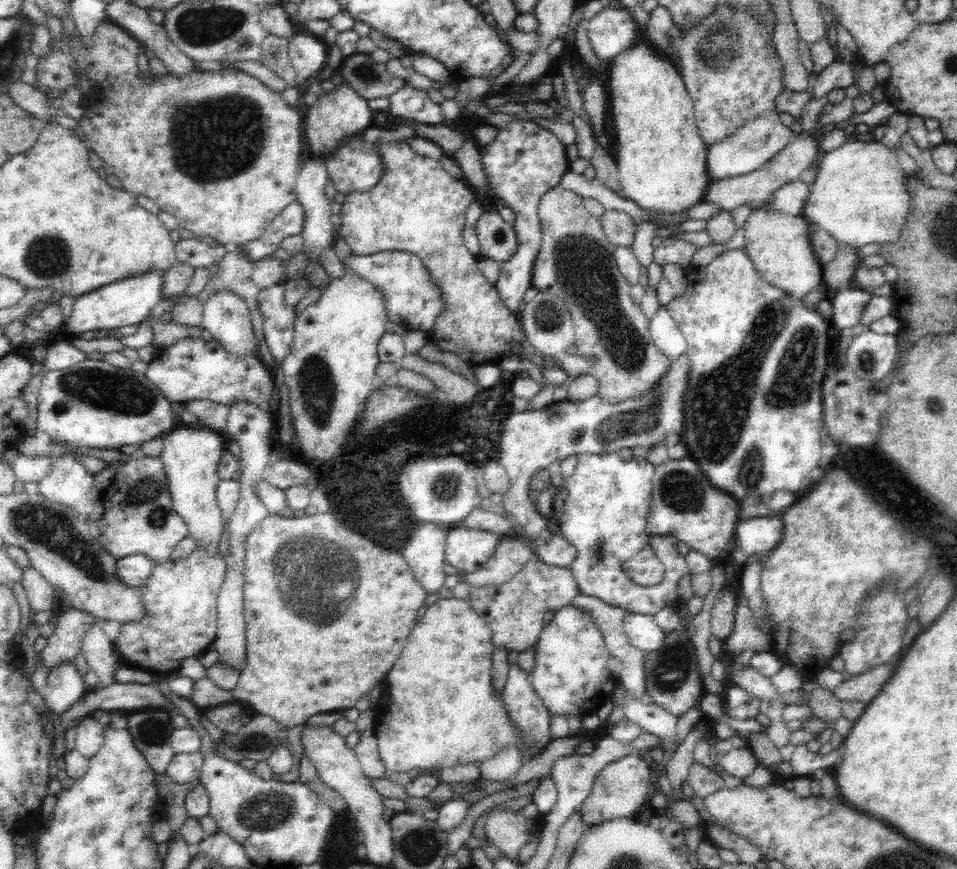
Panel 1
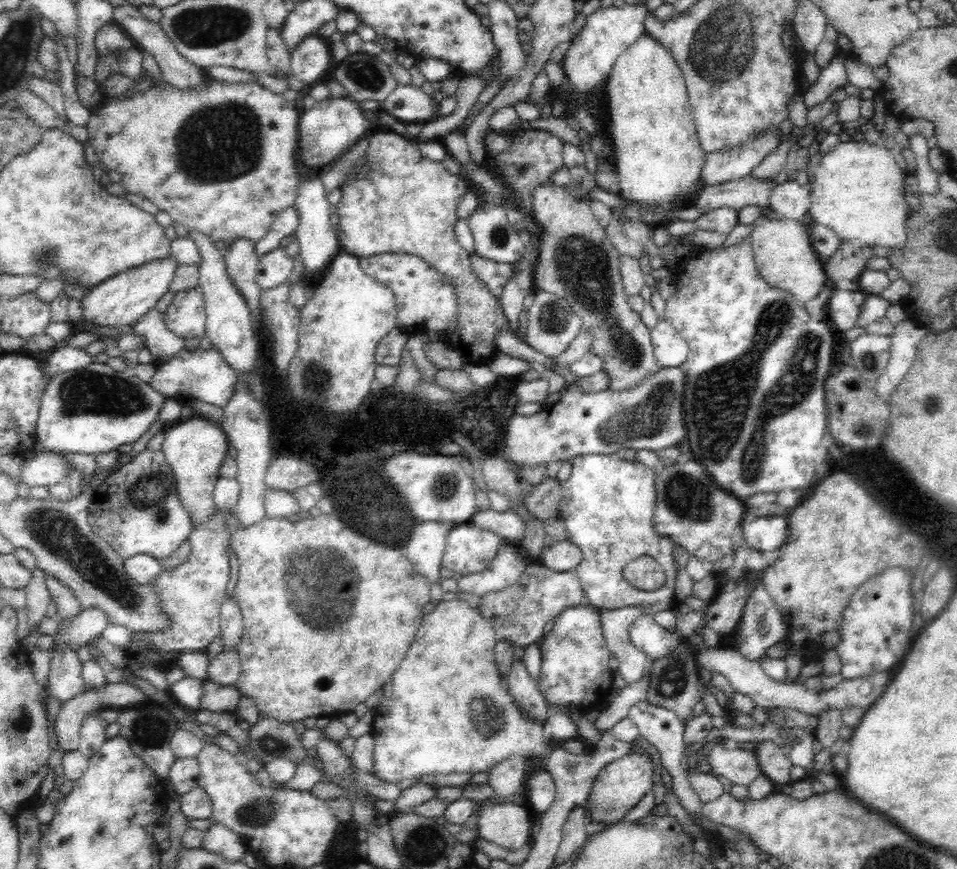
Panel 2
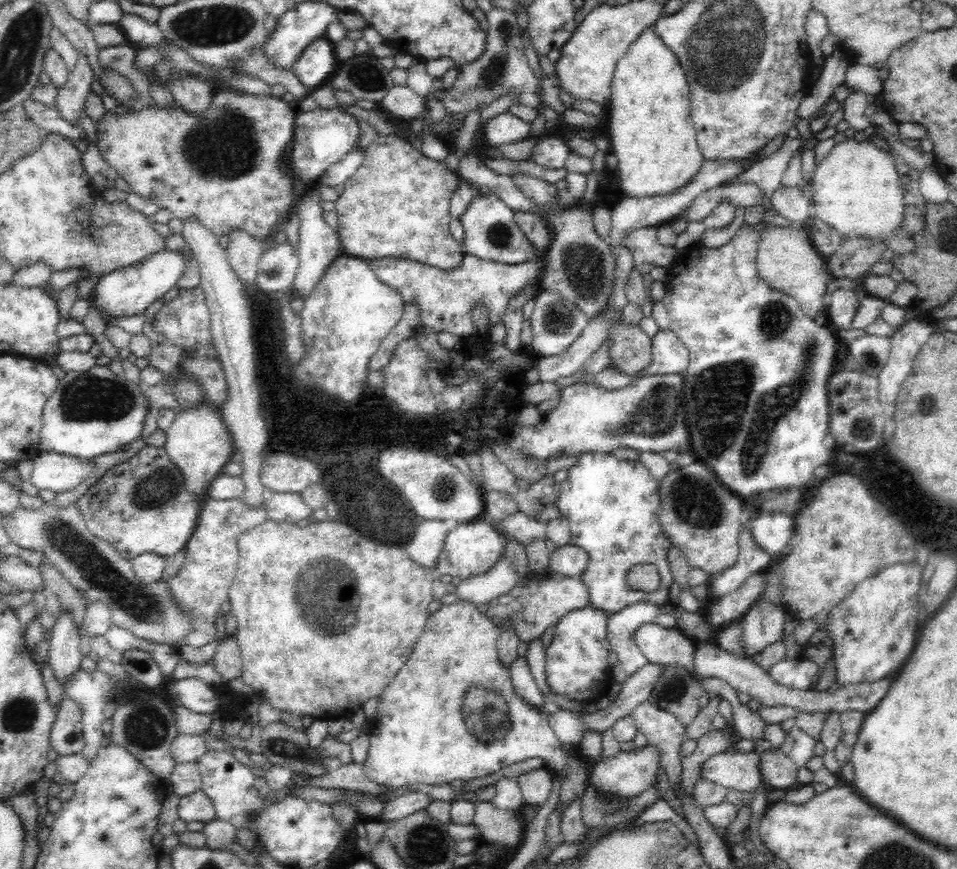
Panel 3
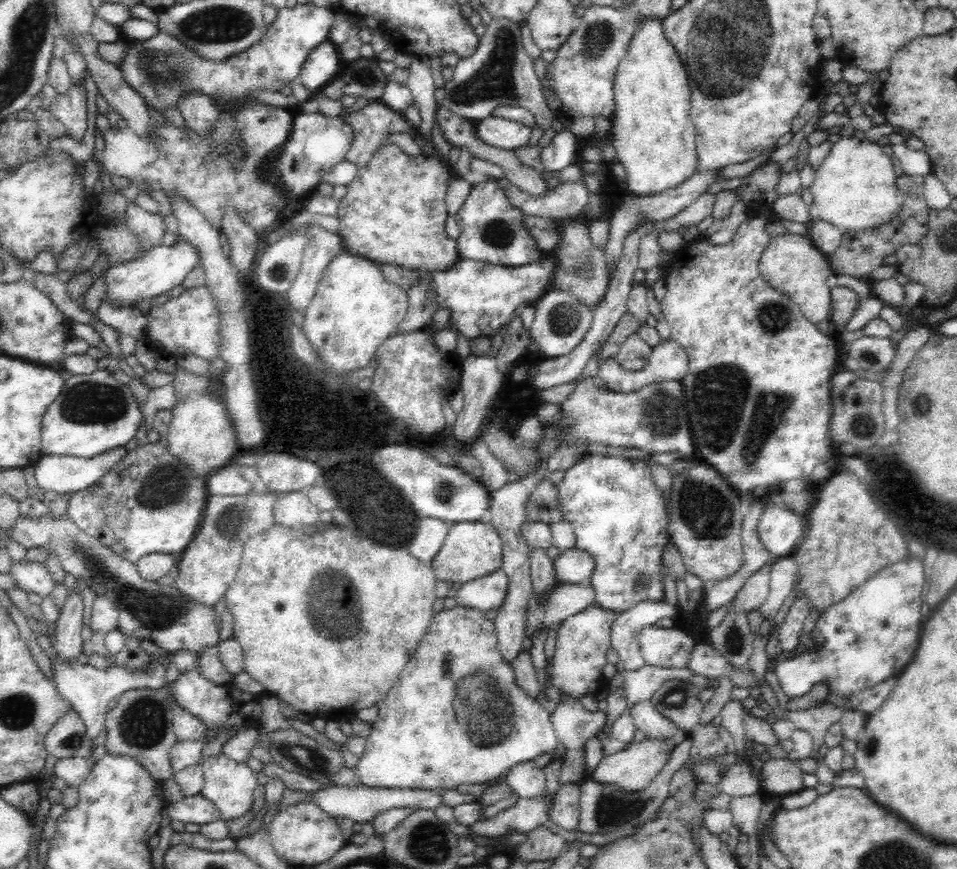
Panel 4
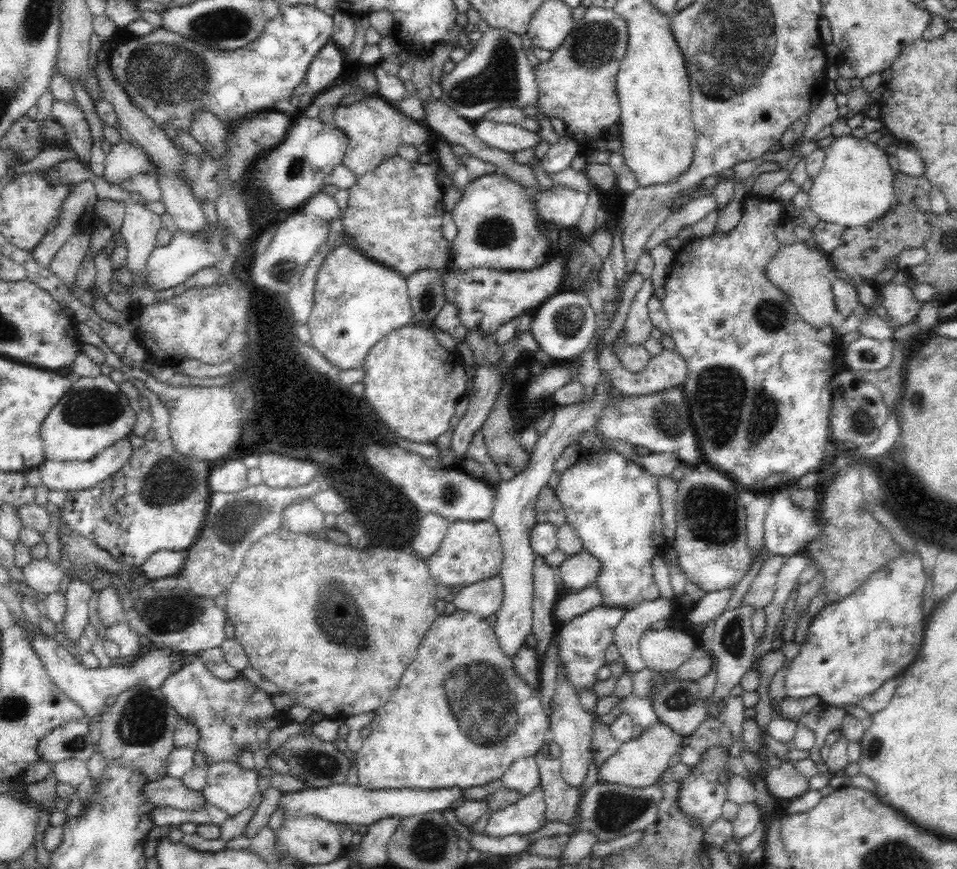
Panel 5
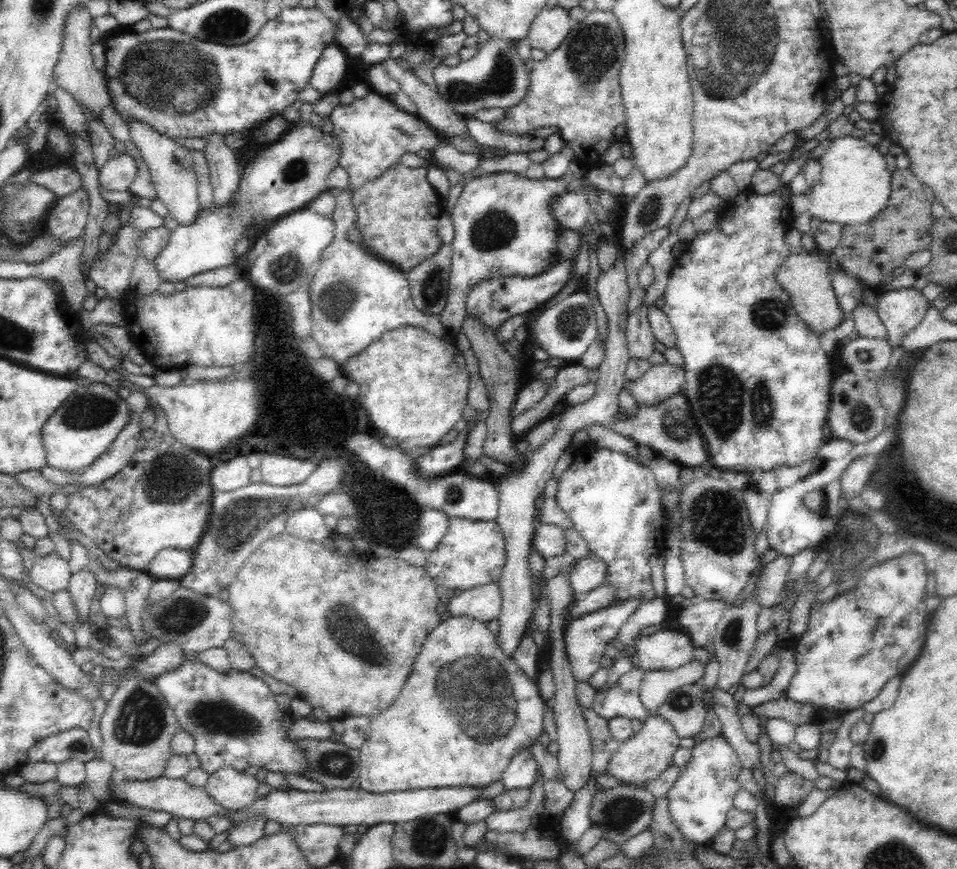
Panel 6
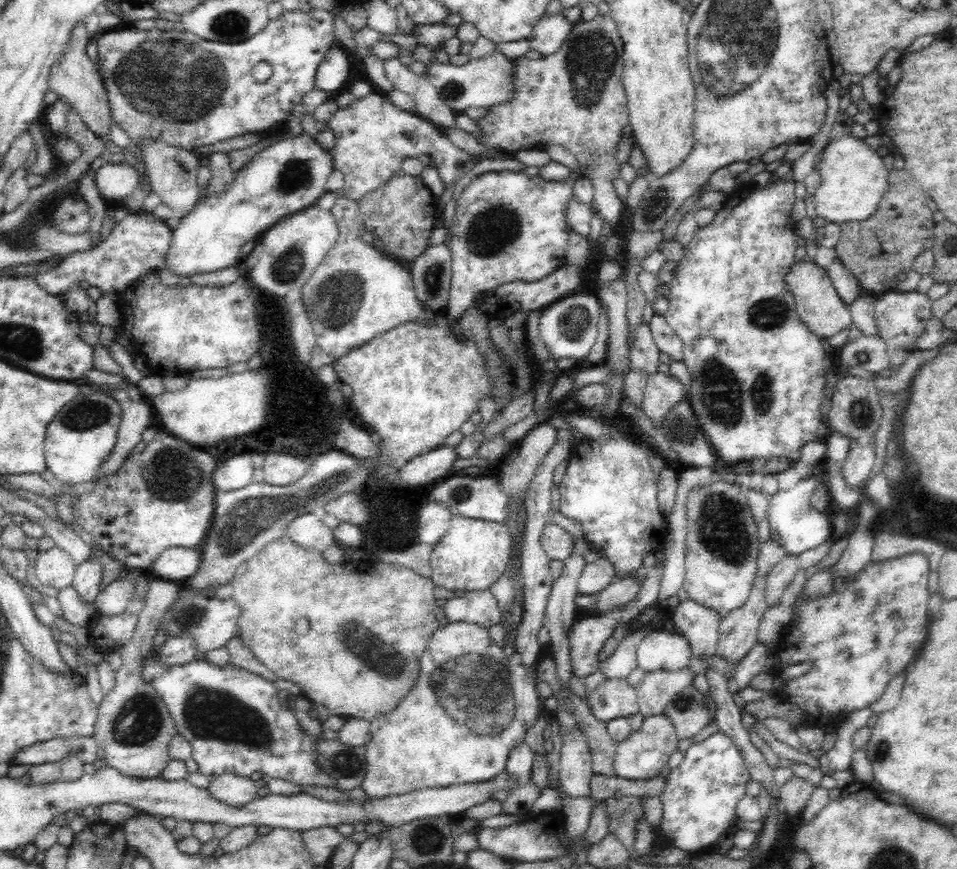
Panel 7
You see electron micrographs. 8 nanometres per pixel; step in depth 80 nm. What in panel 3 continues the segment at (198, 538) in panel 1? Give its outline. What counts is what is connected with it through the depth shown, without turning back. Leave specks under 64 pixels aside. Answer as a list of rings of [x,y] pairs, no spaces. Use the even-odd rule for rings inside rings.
[[[202,400],[193,408],[177,411],[170,428],[165,430],[163,445],[172,462],[182,471],[186,489],[203,507],[210,497],[207,492],[210,483],[222,472],[222,466],[229,461],[234,451],[232,437],[222,421],[220,408]]]

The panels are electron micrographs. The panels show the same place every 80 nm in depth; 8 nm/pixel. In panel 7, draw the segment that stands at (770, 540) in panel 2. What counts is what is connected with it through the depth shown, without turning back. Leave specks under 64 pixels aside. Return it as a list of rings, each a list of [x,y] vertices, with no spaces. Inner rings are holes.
[[[827,475],[810,476],[802,479],[795,486],[780,490],[769,498],[767,518],[770,526],[770,537],[778,541],[788,555],[799,555],[816,546],[824,544],[832,536],[833,527],[827,512],[814,510],[811,505],[811,494],[818,486],[826,485]]]

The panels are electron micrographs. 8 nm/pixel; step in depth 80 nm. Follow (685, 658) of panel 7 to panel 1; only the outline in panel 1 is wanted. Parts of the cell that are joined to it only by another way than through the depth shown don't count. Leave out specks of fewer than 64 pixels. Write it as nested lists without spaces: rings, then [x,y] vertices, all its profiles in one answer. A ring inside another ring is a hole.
[[[629,611],[622,622],[622,629],[629,638],[630,644],[645,653],[660,650],[667,634],[658,626],[653,615]]]

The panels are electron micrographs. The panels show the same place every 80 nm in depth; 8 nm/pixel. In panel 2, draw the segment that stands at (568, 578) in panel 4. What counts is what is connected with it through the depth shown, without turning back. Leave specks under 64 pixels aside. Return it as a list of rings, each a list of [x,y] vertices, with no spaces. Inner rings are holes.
[[[554,540],[549,547],[544,548],[544,552],[542,552],[540,558],[544,565],[556,572],[575,571],[576,566],[578,566],[580,560],[582,560],[582,551],[580,550],[580,547],[577,547],[568,540]]]

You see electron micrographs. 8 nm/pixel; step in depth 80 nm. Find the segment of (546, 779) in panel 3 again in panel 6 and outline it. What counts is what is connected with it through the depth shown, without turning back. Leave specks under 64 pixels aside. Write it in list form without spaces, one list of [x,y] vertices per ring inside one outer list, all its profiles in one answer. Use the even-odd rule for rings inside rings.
[[[520,750],[502,774],[505,789],[531,788],[539,770],[534,755],[529,750]]]

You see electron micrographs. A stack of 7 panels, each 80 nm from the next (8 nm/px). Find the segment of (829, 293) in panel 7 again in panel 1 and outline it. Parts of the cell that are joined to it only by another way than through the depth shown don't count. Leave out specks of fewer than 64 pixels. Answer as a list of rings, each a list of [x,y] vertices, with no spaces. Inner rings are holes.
[[[757,208],[750,213],[746,224],[742,227],[745,229],[745,252],[752,260],[756,272],[767,284],[780,288],[787,293],[789,297],[801,300],[812,290],[822,288],[823,276],[822,265],[815,256],[811,246],[809,222],[804,216],[792,217],[776,210],[774,208]]]

